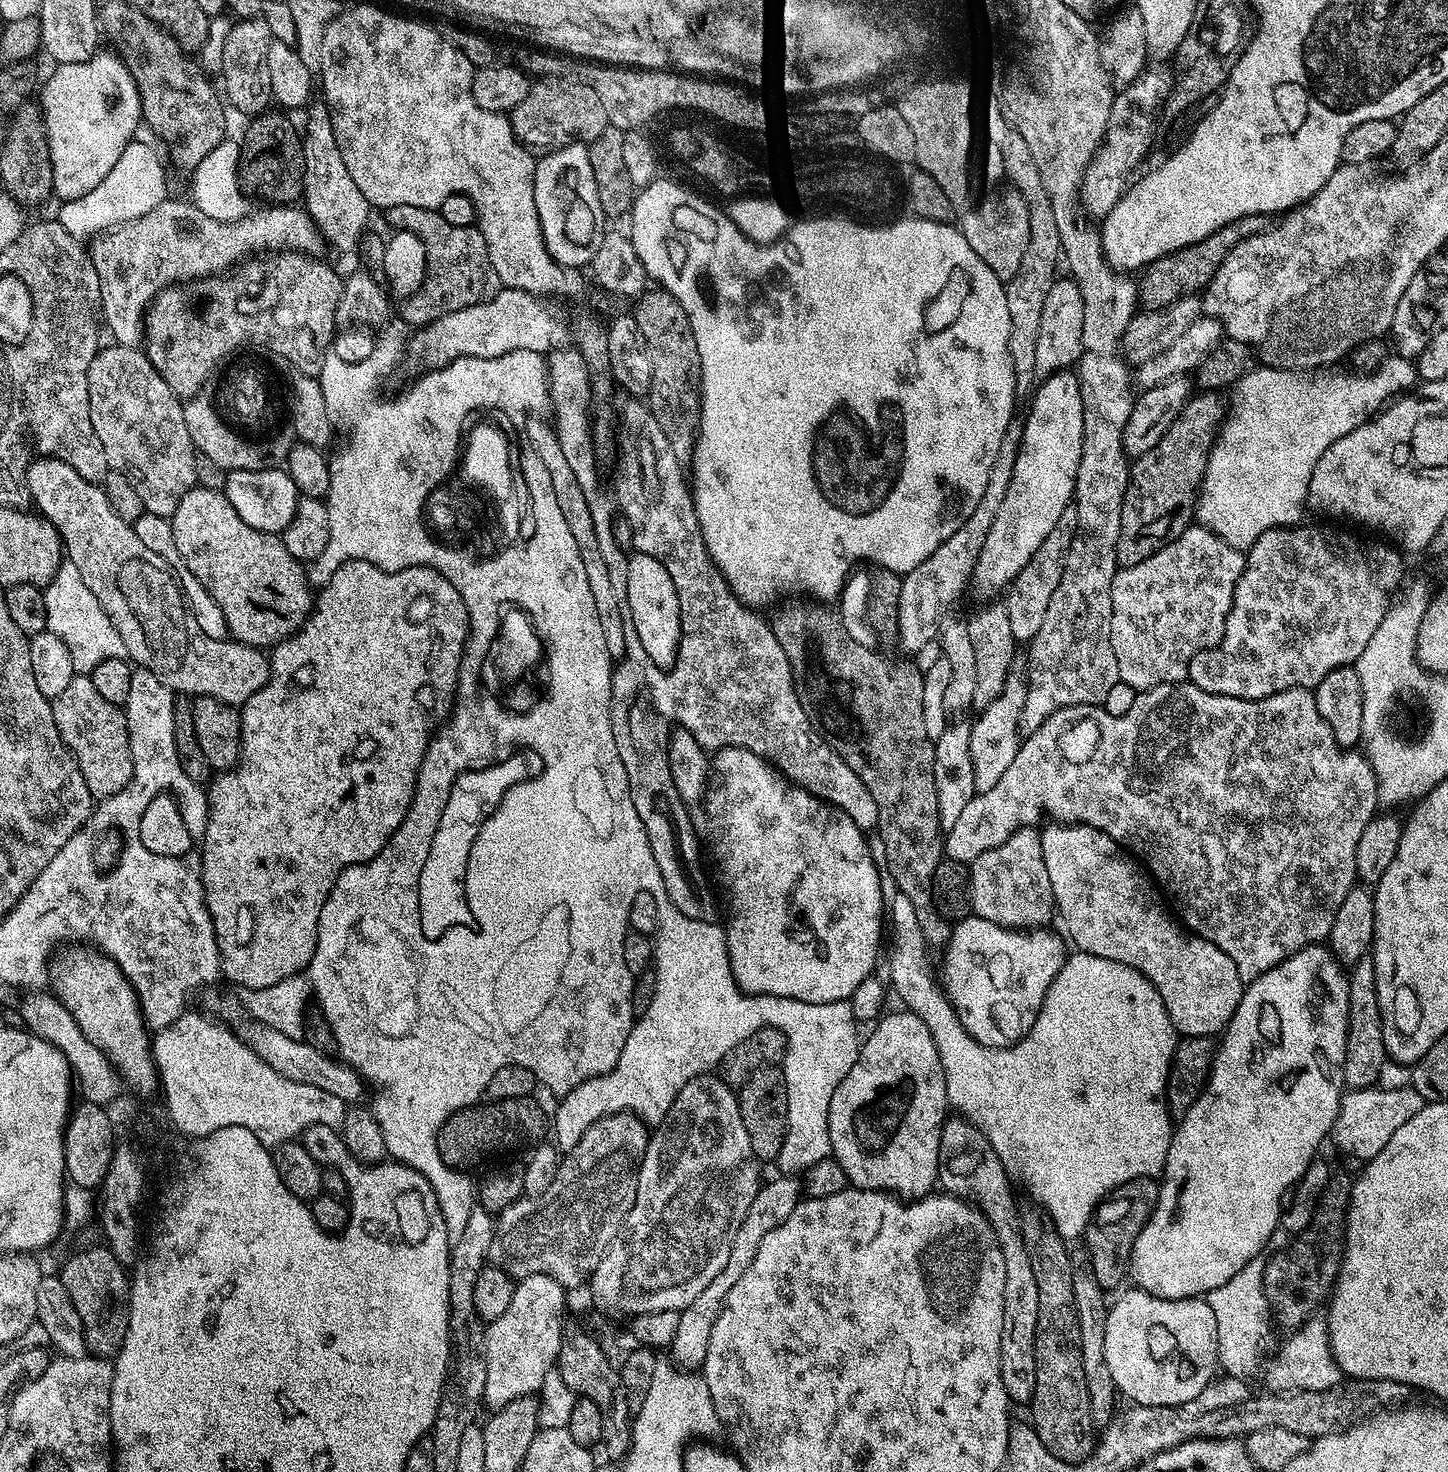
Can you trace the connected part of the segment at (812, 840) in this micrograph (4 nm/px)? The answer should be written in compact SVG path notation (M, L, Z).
M724 752L712 768L700 768L702 780L688 780L689 791L703 790L706 794L706 810L697 809L698 826L704 832L704 840L708 840L716 868L720 868L720 884L724 884L723 911L728 911L728 924L723 925L724 941L728 947L728 964L741 992L754 996L781 996L787 1000L801 1000L807 1004L833 1004L839 1000L848 1000L862 986L867 976L877 970L876 959L880 956L880 939L886 936L886 892L880 889L880 872L876 869L876 860L872 857L872 848L864 841L865 829L858 827L840 809L820 802L814 802L812 795L804 796L804 792L796 792L796 788L788 788L772 768L764 768L756 756L748 756L748 752Z

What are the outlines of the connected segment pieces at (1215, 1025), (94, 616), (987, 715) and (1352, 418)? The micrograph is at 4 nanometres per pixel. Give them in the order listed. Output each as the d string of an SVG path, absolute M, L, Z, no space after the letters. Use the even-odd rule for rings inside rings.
M1052 822L1047 826L1049 827L1048 829L1043 829L1043 831L1040 832L1042 858L1046 858L1046 871L1050 874L1050 886L1052 887L1054 898L1056 899L1056 912L1058 913L1059 919L1060 916L1064 919L1064 928L1068 931L1069 936L1067 936L1067 939L1069 941L1072 939L1073 942L1076 943L1075 947L1081 952L1094 954L1098 958L1110 958L1110 962L1122 962L1126 966L1130 966L1134 970L1138 970L1142 973L1142 975L1144 975L1158 990L1158 994L1162 998L1166 1010L1170 1014L1170 1022L1176 1027L1177 1033L1179 1033L1181 1037L1191 1038L1194 1036L1207 1036L1212 1038L1215 1037L1215 1032L1216 1035L1223 1033L1245 989L1245 985L1242 983L1232 959L1222 950L1218 950L1218 946L1214 946L1214 942L1197 936L1195 932L1185 927L1169 909L1169 913L1164 909L1165 901L1162 899L1157 885L1150 879L1149 873L1145 871L1125 849L1121 848L1118 842L1114 842L1114 838L1110 838L1102 830L1092 828L1088 824L1061 824L1059 822Z
M63 559L54 578L43 589L43 605L46 608L46 630L54 633L70 650L72 671L76 674L90 674L103 660L125 659L128 656L126 642L122 642L109 616L102 610L98 600L82 582L82 576L68 559Z
M1013 663L1006 674L1006 686L1002 686L1002 694L990 702L979 713L977 720L971 721L970 730L970 758L974 766L974 786L977 792L985 792L998 783L998 778L1006 774L1010 762L1014 762L1016 752L1019 750L1021 741L1018 737L1018 725L1020 723L1020 711L1026 702L1026 690L1028 689L1028 678L1023 663Z
M1399 354L1387 357L1371 372L1356 372L1351 376L1348 372L1336 371L1340 370L1287 372L1284 368L1256 366L1234 385L1230 407L1216 433L1216 443L1208 453L1204 481L1196 497L1194 520L1199 527L1208 528L1230 546L1247 550L1266 530L1299 525L1300 515L1306 512L1310 474L1314 474L1318 458L1322 458L1338 438L1371 420L1389 401L1409 391L1418 380L1415 365Z

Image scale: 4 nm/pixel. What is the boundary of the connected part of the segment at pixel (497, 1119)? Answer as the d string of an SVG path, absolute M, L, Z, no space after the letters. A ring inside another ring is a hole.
M532 1096L506 1098L477 1102L471 1108L460 1108L450 1116L436 1136L436 1145L440 1156L451 1168L472 1170L475 1164L483 1162L495 1152L504 1152L511 1144L535 1146L545 1139L544 1131L549 1131L550 1116L544 1113L542 1105Z

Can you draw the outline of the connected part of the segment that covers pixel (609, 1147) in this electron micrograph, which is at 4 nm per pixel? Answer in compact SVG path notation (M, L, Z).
M631 1112L610 1114L594 1122L594 1126L582 1134L566 1158L561 1159L560 1169L550 1190L535 1198L515 1200L499 1213L494 1242L488 1251L489 1261L495 1267L505 1268L514 1278L546 1274L558 1281L565 1290L578 1287L583 1280L585 1283L625 1227L636 1201L636 1170L644 1157L649 1135L649 1125Z

